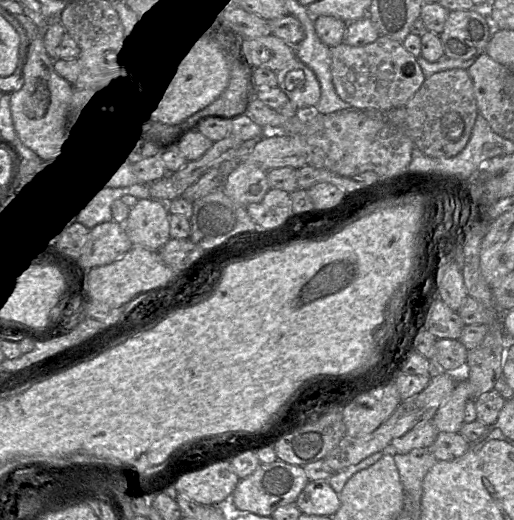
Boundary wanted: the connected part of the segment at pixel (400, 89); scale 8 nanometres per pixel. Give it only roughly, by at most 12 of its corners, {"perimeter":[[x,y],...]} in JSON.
{"perimeter":[[401,42],[329,48],[356,110],[404,107],[426,78]]}

